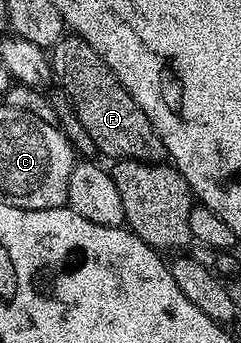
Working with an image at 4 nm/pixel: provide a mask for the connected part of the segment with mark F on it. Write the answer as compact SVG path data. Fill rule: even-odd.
M76 36L61 38L51 47L52 77L58 82L77 118L82 122L87 134L95 140L98 151L109 160L130 158L140 162L166 161L165 145L159 132L151 124L149 117L135 104L135 100L123 88L123 84L111 72L111 68L87 44L87 40Z

